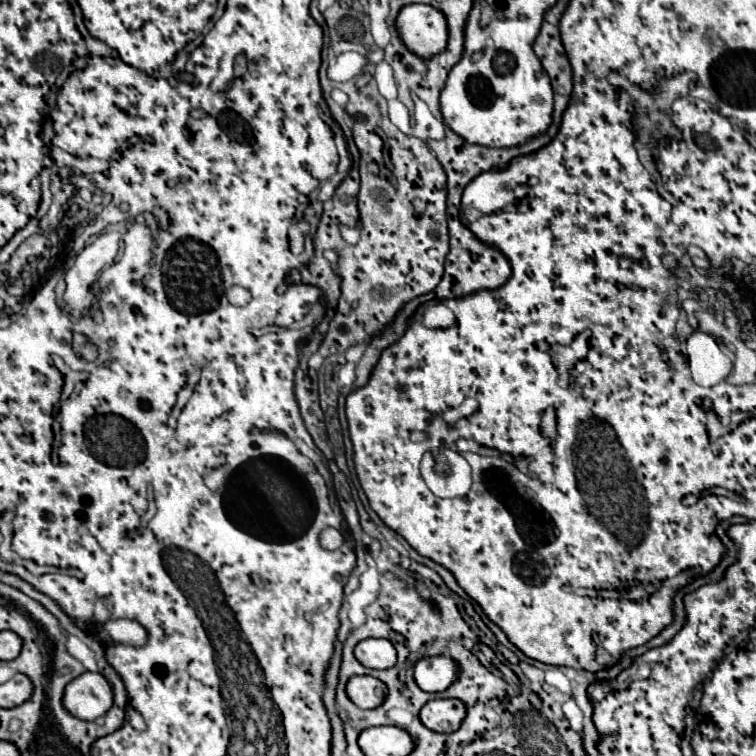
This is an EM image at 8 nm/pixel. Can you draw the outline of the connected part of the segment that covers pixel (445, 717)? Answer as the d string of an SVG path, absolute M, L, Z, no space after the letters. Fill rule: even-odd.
M434 699L420 709L424 727L436 733L452 733L464 719L464 703L456 699Z

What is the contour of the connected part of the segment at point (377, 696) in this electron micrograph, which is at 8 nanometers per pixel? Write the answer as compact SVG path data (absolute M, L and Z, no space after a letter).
M358 675L350 677L346 683L346 695L352 703L356 703L360 709L374 709L384 701L384 689L386 685L370 675Z

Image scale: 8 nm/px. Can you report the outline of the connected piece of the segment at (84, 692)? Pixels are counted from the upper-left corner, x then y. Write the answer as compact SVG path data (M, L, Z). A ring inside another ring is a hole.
M86 671L64 687L62 705L70 715L82 721L94 721L112 707L112 687L100 673Z

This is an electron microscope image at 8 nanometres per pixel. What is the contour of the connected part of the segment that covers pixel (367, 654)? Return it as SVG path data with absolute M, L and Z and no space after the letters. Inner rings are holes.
M364 639L356 645L354 655L368 669L390 669L396 663L396 649L388 639Z

